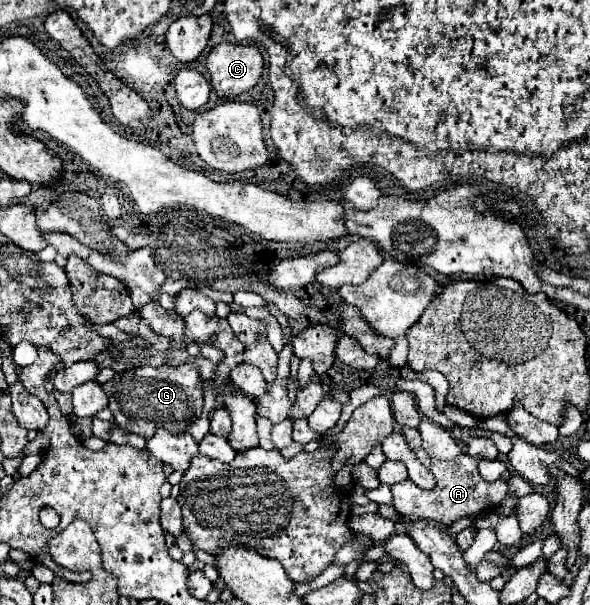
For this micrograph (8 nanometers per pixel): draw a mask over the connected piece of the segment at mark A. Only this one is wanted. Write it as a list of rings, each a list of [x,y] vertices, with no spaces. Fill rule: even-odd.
[[[402,428],[402,436],[406,438],[408,446],[416,452],[418,460],[436,476],[436,488],[434,490],[422,490],[414,486],[410,480],[404,480],[400,484],[392,486],[392,504],[394,508],[408,518],[424,518],[424,520],[434,520],[444,526],[454,524],[460,518],[466,516],[480,516],[486,512],[492,512],[500,500],[506,496],[506,490],[502,490],[500,482],[484,482],[478,474],[478,462],[468,454],[456,456],[456,460],[430,460],[426,452],[420,446],[420,432],[416,428]]]

